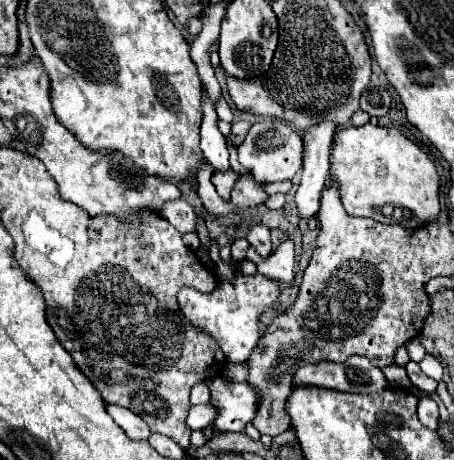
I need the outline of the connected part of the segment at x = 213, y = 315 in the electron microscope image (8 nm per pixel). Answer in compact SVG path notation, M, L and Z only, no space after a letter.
M240 273L232 283L220 281L220 287L214 293L200 293L192 287L182 287L178 291L178 305L188 319L192 327L198 331L210 335L220 349L224 351L226 359L230 363L246 363L252 351L258 345L260 333L258 333L258 319L260 313L272 307L272 303L278 299L278 287L276 281L254 273L250 277L242 277Z

